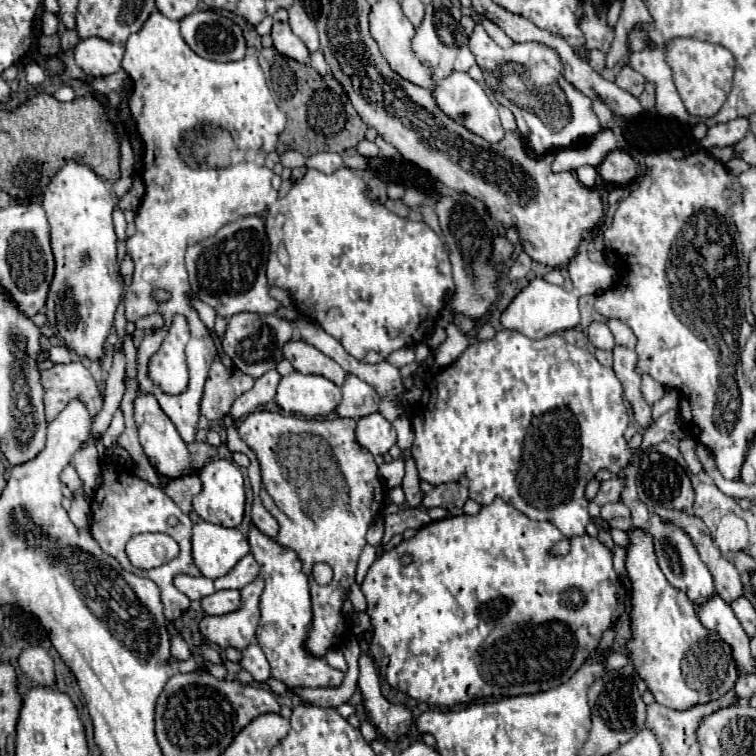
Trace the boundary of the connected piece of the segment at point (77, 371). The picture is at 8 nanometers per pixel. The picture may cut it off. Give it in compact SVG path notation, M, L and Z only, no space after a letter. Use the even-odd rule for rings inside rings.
M75 359L67 365L55 365L51 369L45 369L41 371L41 379L45 387L45 415L49 423L75 397L83 399L91 407L93 415L101 411L103 399L91 373L81 365L81 361Z

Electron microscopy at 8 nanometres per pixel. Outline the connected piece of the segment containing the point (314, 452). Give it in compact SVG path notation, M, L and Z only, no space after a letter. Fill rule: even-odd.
M255 411L239 423L237 431L257 455L262 486L259 497L263 507L279 523L277 541L281 547L293 549L303 563L313 601L313 625L307 637L307 649L323 657L327 649L341 643L345 633L341 631L345 625L341 607L349 585L355 581L357 561L365 547L365 533L373 521L373 499L375 515L385 501L377 463L369 451L363 451L355 443L353 419L306 419L299 415ZM313 559L331 563L335 577L329 585L321 587L315 583L311 575Z

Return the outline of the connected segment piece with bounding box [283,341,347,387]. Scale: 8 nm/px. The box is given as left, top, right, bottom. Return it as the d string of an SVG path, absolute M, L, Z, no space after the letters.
M303 341L287 343L283 353L285 353L285 359L289 359L299 373L321 375L339 387L345 383L347 373L343 371L343 367L339 363L335 363L331 357L323 355L319 349L307 345Z

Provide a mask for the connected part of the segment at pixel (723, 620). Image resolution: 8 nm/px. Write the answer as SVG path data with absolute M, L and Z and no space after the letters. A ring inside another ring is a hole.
M717 593L707 601L699 603L699 619L707 629L717 631L721 639L733 647L733 655L741 675L755 673L753 657L749 653L749 637L735 617L733 609Z

